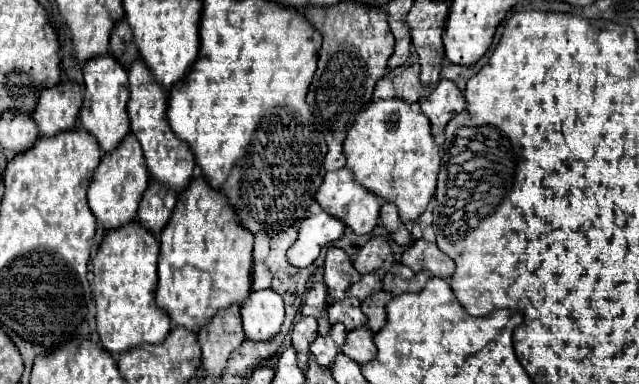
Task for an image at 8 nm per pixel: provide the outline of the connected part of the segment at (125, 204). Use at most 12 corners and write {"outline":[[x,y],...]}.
{"outline":[[130,132],[88,188],[106,230],[134,220],[150,176]]}

